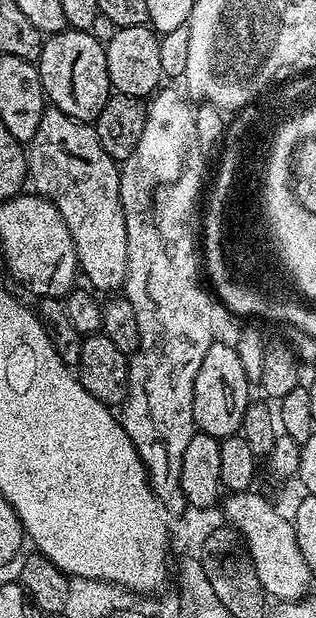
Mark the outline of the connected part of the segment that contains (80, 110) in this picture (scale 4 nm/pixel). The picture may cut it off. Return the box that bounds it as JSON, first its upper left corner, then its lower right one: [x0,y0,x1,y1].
[38,29,113,123]

